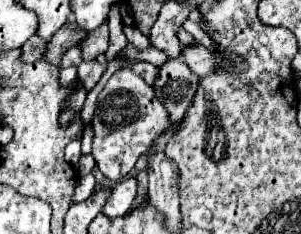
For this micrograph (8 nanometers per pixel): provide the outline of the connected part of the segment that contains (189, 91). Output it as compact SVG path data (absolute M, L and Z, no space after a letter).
M180 58L168 60L160 68L154 90L160 102L168 108L172 122L180 122L184 118L186 110L192 104L192 98L196 96L198 84L200 84L200 78L196 78L196 74L192 74L192 70L188 70L188 66L184 66L184 60Z

